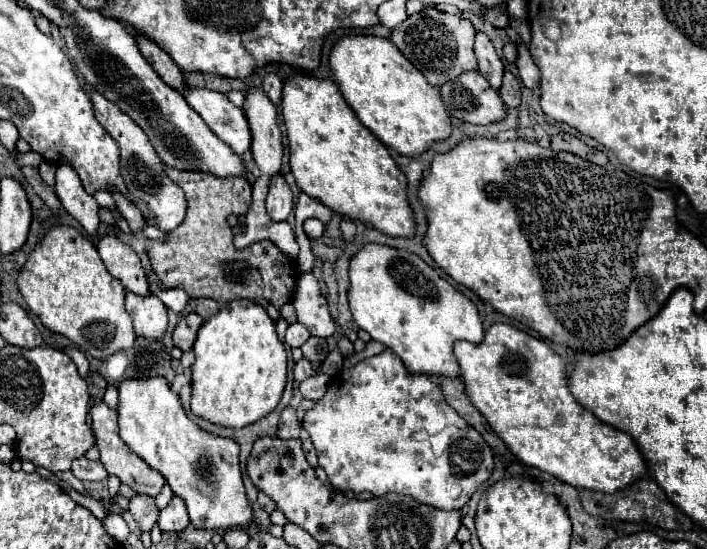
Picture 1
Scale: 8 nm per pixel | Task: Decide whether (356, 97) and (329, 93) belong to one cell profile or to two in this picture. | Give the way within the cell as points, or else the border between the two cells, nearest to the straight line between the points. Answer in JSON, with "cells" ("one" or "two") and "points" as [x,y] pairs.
{"cells":"two","points":[[332,78],[339,86],[339,91],[341,91],[347,103],[349,103],[351,109],[357,114],[359,121],[383,145],[390,148],[394,155]]}

